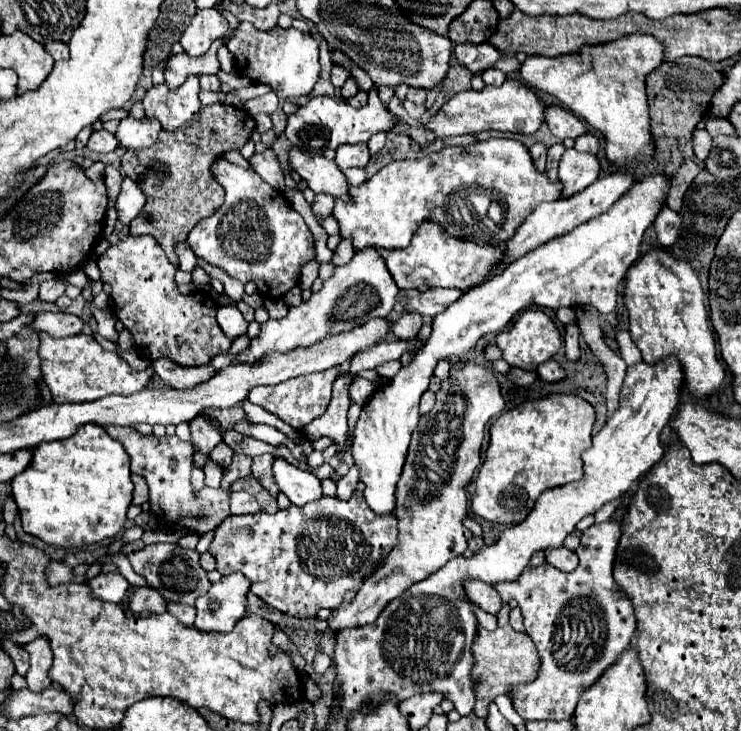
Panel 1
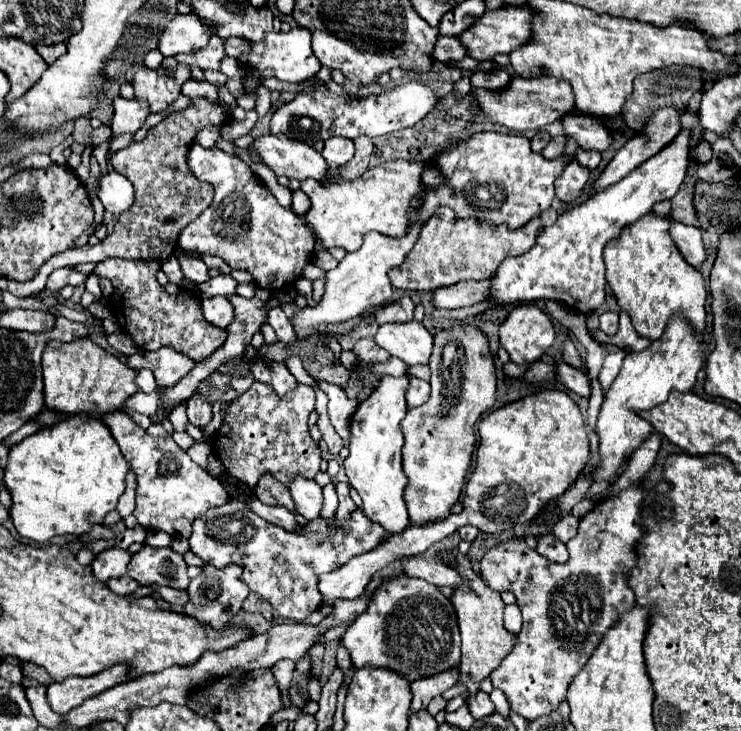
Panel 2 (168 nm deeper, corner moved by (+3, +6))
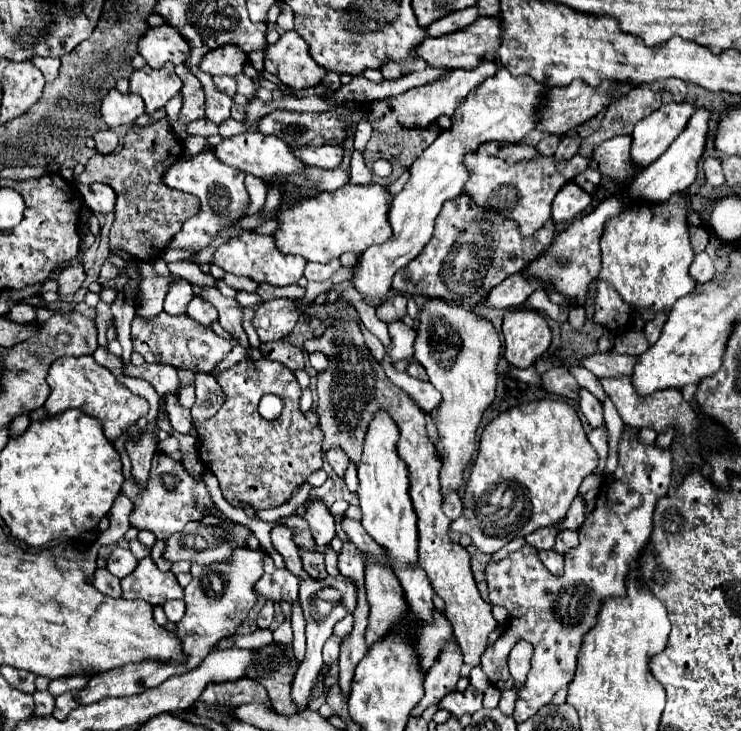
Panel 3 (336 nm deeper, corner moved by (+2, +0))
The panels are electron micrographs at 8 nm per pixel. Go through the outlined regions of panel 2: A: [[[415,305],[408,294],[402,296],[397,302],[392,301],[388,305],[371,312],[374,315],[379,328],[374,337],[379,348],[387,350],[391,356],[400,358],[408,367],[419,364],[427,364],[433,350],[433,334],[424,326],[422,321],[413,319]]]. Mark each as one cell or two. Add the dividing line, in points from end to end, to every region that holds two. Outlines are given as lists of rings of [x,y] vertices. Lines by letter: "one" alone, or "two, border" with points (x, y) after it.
A: two, border (412, 319), (387, 322), (380, 325)

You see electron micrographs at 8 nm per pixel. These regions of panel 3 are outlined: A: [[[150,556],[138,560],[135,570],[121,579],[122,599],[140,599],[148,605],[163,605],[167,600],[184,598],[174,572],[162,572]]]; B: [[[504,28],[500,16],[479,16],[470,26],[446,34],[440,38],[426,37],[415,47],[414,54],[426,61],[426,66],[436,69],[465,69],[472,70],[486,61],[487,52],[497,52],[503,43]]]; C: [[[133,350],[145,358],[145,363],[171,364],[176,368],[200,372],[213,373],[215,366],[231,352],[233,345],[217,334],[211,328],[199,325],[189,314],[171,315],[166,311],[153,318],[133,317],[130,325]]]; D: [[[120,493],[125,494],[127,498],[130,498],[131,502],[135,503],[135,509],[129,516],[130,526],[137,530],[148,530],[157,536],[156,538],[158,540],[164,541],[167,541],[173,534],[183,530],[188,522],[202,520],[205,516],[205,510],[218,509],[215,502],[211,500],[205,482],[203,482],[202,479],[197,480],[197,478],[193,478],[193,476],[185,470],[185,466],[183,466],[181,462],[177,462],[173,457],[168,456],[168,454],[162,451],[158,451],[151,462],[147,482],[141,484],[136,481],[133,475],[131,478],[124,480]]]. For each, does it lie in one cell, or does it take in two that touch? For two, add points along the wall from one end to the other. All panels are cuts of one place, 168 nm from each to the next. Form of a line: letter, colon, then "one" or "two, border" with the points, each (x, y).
A: one
B: one
C: one
D: one

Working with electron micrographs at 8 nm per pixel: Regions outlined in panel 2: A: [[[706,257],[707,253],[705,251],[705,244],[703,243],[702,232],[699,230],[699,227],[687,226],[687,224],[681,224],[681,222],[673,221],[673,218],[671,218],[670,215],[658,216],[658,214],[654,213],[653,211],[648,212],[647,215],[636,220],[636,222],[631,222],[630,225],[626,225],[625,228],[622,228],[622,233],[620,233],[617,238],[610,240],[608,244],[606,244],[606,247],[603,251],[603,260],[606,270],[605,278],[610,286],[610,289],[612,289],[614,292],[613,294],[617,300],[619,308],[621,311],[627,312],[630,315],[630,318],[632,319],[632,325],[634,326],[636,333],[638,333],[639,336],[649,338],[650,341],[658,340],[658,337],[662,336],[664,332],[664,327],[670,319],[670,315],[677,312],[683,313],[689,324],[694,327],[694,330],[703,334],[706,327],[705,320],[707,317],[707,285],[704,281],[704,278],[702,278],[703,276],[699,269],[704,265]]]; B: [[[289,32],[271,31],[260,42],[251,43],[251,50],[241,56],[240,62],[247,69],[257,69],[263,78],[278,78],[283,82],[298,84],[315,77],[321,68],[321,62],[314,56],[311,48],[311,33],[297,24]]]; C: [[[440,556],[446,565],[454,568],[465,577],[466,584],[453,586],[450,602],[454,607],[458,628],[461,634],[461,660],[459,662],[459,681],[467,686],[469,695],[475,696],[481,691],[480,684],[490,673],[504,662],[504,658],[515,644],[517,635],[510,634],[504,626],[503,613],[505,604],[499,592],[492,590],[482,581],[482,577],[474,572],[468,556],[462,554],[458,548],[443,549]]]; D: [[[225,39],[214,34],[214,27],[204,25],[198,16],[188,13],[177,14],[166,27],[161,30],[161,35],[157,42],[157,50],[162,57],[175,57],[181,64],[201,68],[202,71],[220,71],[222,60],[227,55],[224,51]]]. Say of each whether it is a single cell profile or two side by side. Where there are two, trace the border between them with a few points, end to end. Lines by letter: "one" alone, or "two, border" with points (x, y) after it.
A: two, border (672, 220), (669, 233), (675, 246), (681, 255), (698, 269)
B: one
C: one
D: two, border (213, 33), (207, 43), (200, 49), (178, 54), (175, 57)

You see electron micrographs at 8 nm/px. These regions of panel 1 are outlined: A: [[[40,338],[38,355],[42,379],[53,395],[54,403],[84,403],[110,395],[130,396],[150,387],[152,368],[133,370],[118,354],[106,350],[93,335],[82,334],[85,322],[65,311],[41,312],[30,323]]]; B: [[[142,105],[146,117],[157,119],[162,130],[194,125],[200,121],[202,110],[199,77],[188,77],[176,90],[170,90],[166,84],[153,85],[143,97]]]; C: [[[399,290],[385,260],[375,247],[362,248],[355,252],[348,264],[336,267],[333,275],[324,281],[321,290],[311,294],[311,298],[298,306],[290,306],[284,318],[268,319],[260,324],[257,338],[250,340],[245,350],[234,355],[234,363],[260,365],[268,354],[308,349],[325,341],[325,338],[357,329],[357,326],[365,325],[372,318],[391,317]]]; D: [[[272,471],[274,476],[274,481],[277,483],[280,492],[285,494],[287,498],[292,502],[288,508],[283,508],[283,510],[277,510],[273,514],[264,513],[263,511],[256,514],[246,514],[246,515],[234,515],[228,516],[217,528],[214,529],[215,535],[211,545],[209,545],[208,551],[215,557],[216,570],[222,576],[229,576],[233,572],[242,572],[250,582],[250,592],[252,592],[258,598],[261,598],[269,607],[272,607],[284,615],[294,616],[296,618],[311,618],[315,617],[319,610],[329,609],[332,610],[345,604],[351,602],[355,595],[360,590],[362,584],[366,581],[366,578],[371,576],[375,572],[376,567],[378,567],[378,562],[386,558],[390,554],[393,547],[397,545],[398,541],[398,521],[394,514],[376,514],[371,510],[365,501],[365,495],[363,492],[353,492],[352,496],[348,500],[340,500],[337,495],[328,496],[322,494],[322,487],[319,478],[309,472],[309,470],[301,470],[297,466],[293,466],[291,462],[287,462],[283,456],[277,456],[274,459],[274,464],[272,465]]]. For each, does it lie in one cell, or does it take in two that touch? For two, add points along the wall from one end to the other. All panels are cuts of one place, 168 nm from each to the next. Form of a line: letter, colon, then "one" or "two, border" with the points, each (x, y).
A: two, border (38, 333), (44, 331), (54, 337), (66, 337), (81, 333)
B: one
C: one
D: two, border (324, 495), (302, 505), (292, 503)

